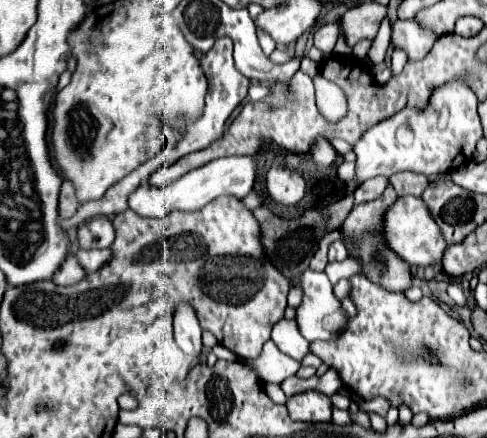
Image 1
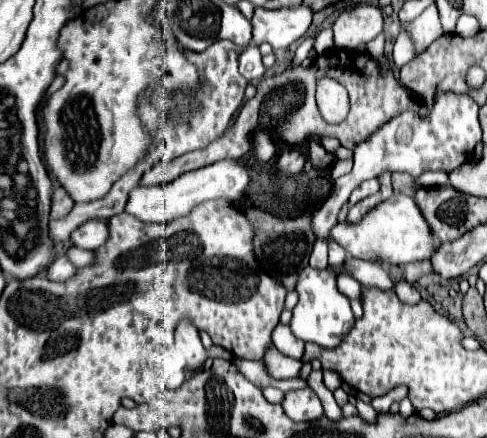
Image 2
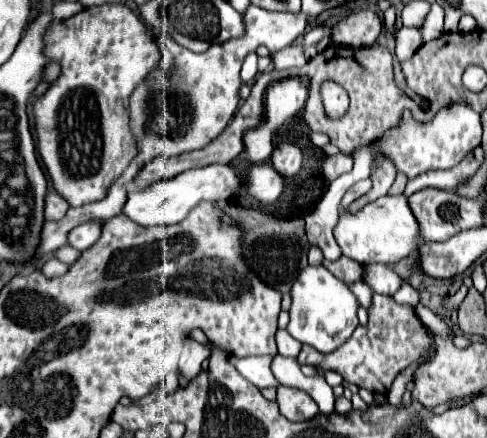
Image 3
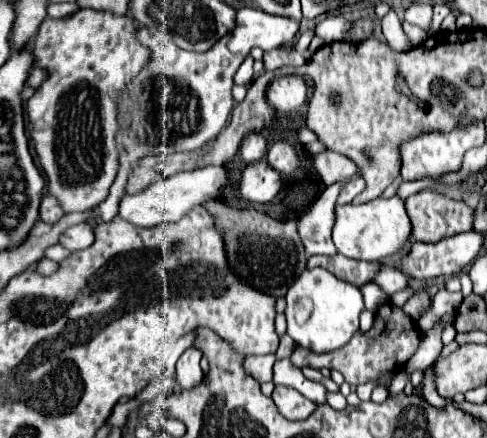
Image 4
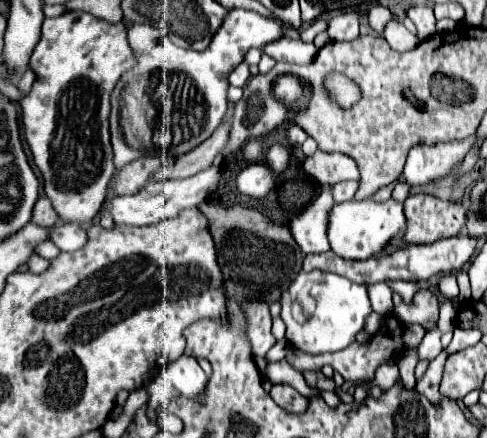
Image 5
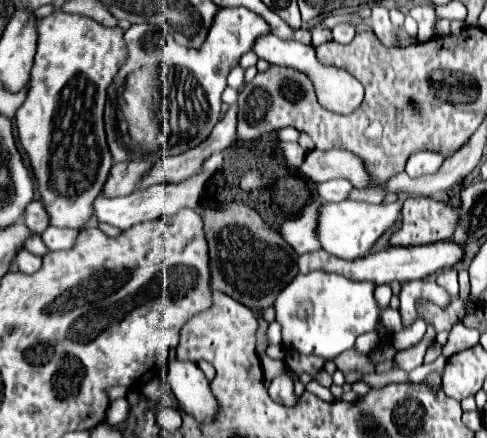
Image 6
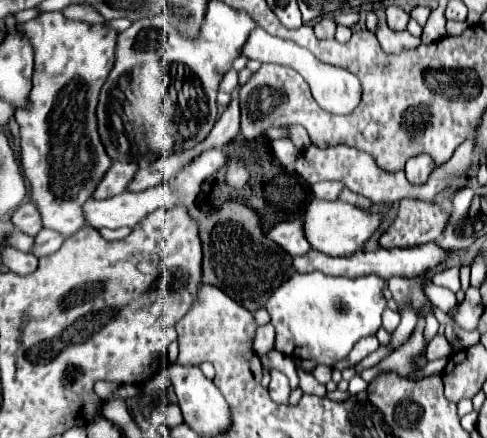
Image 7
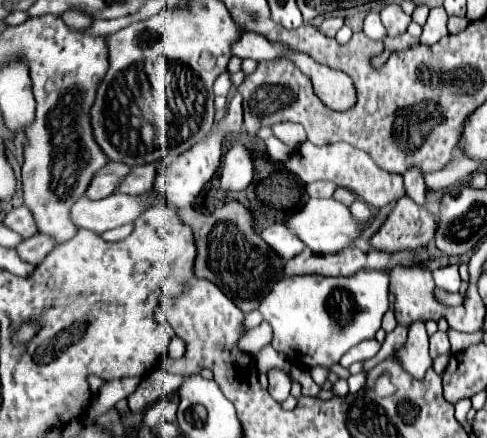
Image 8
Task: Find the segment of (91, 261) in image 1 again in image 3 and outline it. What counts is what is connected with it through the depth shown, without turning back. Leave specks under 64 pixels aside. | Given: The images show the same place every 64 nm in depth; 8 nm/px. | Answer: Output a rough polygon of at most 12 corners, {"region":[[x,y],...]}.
{"region":[[64,246],[56,252],[56,258],[74,264],[80,252],[72,246]]}

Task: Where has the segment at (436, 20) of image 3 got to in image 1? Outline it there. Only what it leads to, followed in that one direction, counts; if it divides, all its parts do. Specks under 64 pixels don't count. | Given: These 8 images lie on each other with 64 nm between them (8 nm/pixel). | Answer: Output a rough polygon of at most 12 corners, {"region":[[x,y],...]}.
{"region":[[396,20],[392,48],[424,58],[436,38],[414,20]]}

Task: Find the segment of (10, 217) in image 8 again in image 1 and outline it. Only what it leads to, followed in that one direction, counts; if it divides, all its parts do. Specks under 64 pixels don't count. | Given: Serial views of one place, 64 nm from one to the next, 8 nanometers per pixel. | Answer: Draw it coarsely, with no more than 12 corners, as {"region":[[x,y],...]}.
{"region":[[64,180],[60,190],[60,216],[72,218],[80,202],[76,188]]}

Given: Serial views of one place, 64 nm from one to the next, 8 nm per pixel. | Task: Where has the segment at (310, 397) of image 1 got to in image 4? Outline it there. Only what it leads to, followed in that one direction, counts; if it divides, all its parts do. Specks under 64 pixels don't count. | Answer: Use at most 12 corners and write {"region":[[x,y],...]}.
{"region":[[276,386],[272,400],[288,420],[304,420],[316,410],[294,388]]}

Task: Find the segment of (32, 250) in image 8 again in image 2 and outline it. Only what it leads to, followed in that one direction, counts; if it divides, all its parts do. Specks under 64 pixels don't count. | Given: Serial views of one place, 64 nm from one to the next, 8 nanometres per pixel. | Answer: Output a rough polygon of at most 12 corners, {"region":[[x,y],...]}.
{"region":[[88,220],[72,232],[72,242],[96,250],[108,242],[106,220]]}

